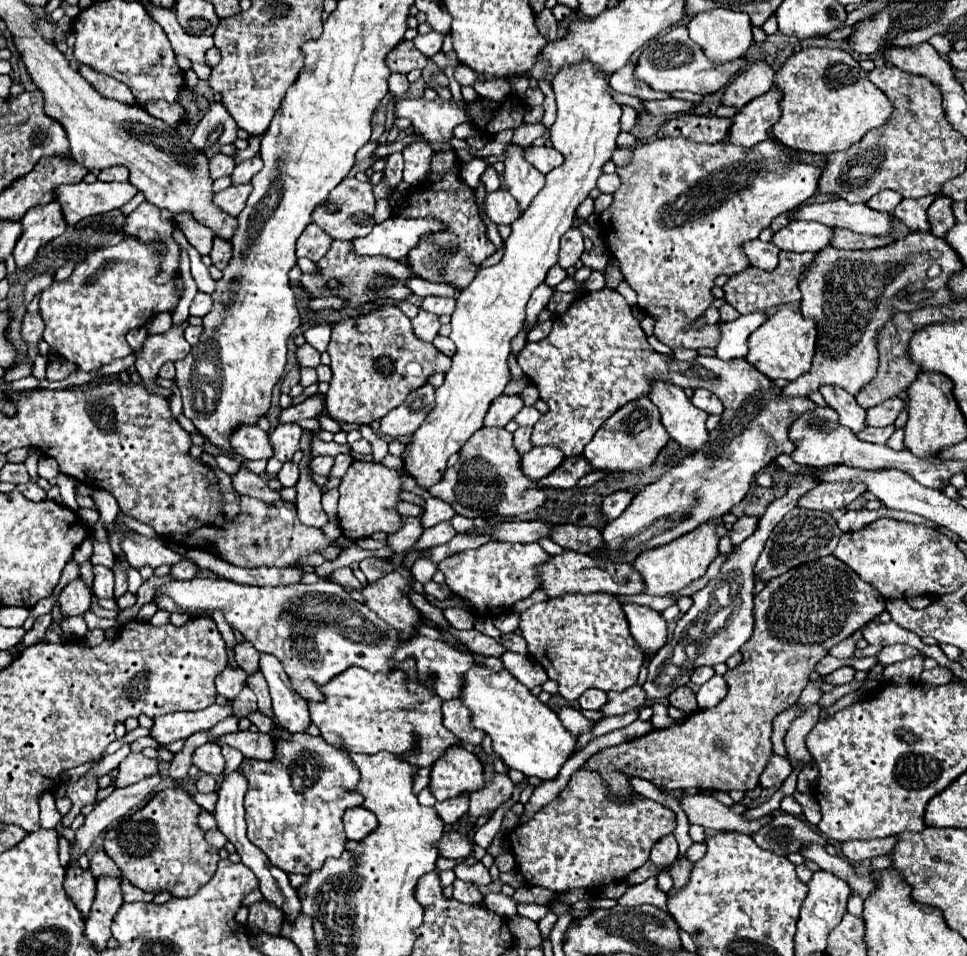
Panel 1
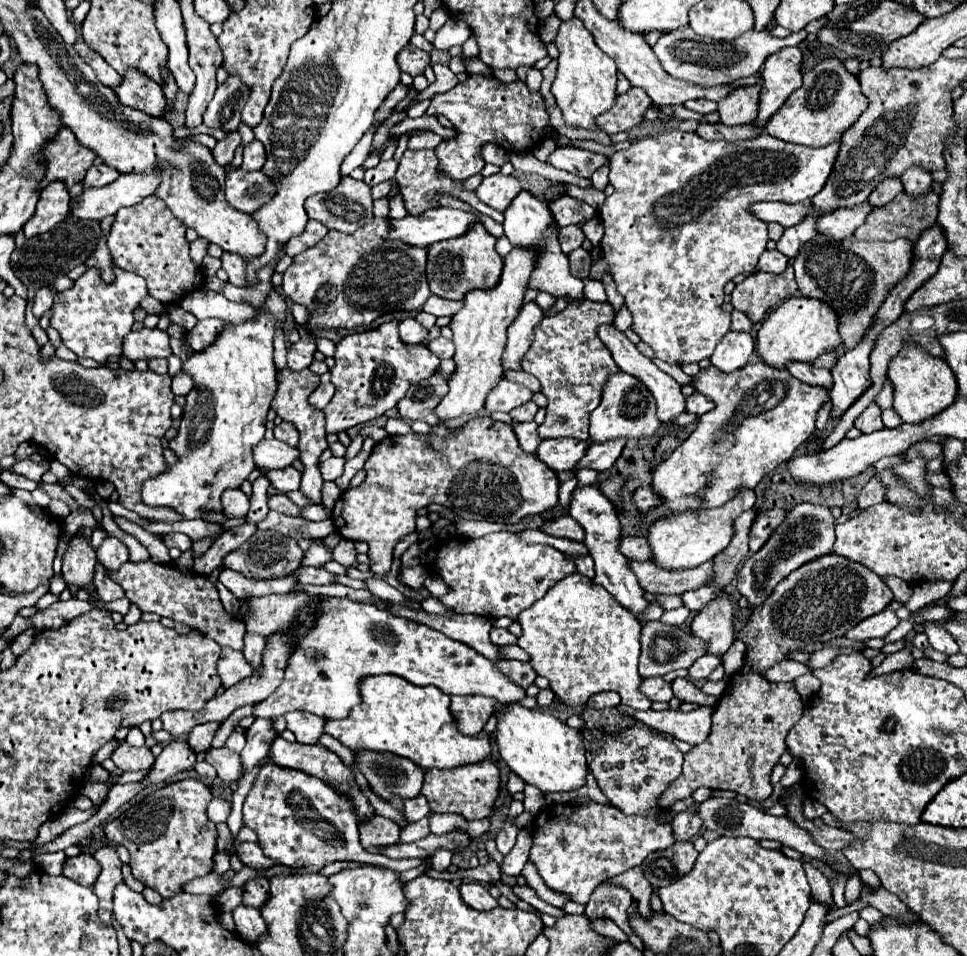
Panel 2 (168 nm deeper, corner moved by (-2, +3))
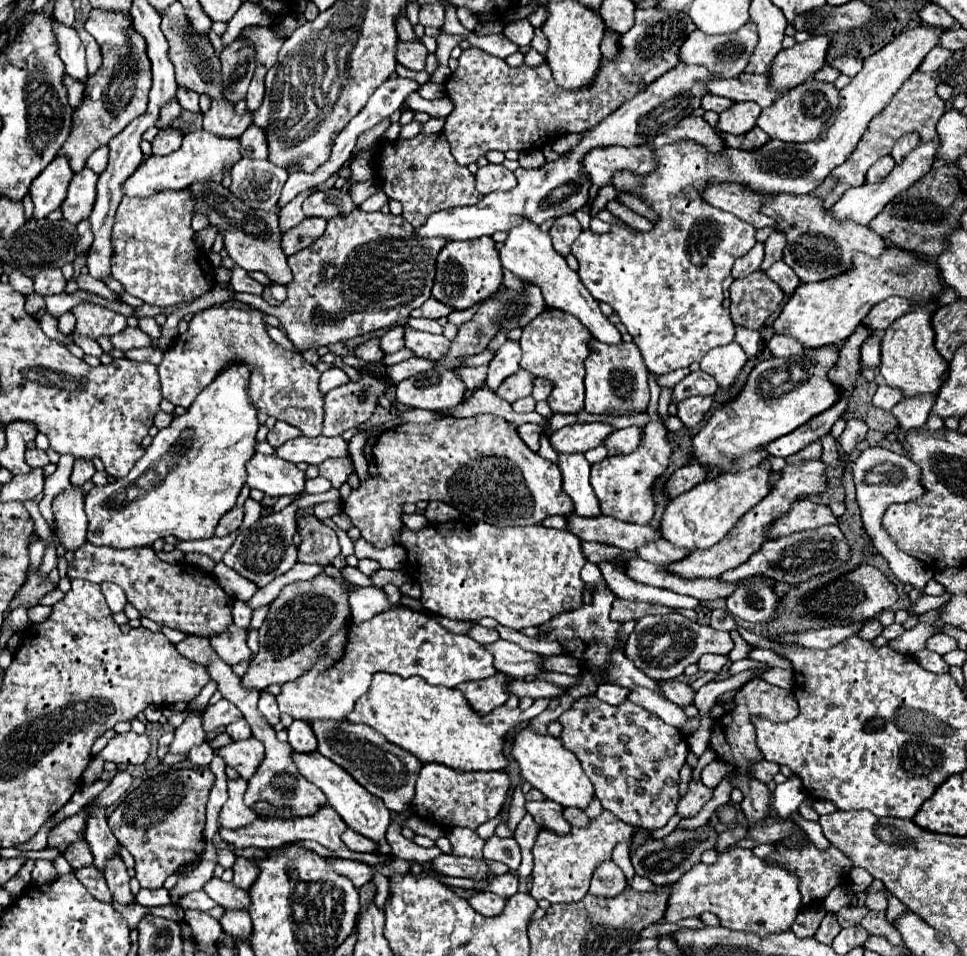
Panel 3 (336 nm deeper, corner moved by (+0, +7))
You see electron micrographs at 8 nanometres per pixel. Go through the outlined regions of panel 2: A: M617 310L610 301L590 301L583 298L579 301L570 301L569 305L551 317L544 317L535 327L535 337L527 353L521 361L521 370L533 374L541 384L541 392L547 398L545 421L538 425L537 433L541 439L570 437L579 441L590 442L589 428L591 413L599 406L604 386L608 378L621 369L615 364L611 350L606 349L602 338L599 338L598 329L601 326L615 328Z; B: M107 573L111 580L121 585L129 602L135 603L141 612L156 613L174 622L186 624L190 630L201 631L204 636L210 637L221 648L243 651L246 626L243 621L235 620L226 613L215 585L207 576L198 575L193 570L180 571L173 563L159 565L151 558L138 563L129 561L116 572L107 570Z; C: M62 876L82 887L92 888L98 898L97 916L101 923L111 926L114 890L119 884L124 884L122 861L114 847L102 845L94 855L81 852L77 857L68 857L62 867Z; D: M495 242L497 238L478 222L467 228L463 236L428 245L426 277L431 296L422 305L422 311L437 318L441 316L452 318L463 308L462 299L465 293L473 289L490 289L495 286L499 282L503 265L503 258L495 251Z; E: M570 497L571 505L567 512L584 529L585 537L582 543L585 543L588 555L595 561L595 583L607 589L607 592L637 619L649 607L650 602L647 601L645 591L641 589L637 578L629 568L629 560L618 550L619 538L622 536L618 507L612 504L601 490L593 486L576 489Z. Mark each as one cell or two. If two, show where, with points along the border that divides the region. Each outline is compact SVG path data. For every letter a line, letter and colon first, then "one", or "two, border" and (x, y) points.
A: one
B: one
C: two, border (94, 855), (93, 858), (98, 863), (100, 872), (92, 887)
D: two, border (431, 294), (446, 298), (461, 301)
E: one

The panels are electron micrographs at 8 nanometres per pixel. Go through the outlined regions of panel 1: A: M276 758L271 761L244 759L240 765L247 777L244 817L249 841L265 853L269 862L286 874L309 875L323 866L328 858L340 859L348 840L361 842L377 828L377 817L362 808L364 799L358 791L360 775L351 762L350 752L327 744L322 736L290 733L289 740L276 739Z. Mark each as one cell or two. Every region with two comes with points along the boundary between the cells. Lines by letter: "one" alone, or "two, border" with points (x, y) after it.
A: two, border (361, 806), (350, 807), (342, 815), (343, 830), (348, 839)

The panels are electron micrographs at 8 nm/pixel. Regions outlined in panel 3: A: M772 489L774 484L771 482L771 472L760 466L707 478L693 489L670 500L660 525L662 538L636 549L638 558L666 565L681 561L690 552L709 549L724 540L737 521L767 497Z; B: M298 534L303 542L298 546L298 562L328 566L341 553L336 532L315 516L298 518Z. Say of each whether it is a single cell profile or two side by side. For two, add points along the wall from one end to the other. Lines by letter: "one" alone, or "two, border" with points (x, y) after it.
A: two, border (662, 538), (675, 547), (683, 547), (690, 551)
B: one

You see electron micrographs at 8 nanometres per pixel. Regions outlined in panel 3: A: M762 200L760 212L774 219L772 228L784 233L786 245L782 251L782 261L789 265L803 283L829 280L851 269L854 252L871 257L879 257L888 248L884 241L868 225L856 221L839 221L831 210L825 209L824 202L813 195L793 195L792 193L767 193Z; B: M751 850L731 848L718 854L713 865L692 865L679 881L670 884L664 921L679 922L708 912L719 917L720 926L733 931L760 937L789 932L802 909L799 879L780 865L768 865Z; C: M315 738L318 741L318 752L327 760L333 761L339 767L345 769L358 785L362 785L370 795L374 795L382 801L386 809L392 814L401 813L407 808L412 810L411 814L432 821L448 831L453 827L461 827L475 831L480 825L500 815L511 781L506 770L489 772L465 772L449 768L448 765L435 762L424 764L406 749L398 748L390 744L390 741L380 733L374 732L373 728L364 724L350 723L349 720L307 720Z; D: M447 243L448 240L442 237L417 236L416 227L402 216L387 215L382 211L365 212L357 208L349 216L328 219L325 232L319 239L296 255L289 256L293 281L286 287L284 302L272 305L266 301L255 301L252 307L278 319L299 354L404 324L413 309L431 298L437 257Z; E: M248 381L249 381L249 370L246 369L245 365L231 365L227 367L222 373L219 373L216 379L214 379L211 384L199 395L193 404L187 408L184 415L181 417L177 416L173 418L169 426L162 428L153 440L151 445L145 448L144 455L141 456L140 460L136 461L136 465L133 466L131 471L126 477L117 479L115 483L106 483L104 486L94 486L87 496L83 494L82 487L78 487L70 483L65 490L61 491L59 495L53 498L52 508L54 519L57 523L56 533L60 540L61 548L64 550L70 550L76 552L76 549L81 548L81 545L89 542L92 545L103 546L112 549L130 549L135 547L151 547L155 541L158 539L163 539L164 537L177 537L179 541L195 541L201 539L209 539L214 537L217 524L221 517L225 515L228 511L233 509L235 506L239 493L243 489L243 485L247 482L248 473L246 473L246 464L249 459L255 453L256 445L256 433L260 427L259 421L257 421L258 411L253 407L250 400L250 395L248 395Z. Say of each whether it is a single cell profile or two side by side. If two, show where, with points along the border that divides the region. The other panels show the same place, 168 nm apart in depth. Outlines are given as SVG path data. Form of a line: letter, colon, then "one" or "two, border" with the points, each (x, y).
A: one
B: one
C: two, border (423, 763), (417, 773), (410, 807)
D: one
E: two, border (86, 496), (83, 500), (83, 509), (87, 517), (87, 541)

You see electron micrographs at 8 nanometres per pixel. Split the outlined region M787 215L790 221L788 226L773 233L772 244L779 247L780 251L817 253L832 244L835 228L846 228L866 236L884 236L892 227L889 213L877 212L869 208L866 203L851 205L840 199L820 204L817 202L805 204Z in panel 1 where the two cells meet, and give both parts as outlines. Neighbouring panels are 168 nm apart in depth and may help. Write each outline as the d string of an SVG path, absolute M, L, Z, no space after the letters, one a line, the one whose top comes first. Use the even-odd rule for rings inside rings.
M840 199L805 204L787 215L789 221L821 222L834 229L846 228L866 236L884 236L892 227L889 213L877 212L866 203L851 205Z
M790 221L788 226L773 233L772 244L780 251L817 253L828 248L834 238L834 228L814 221Z

